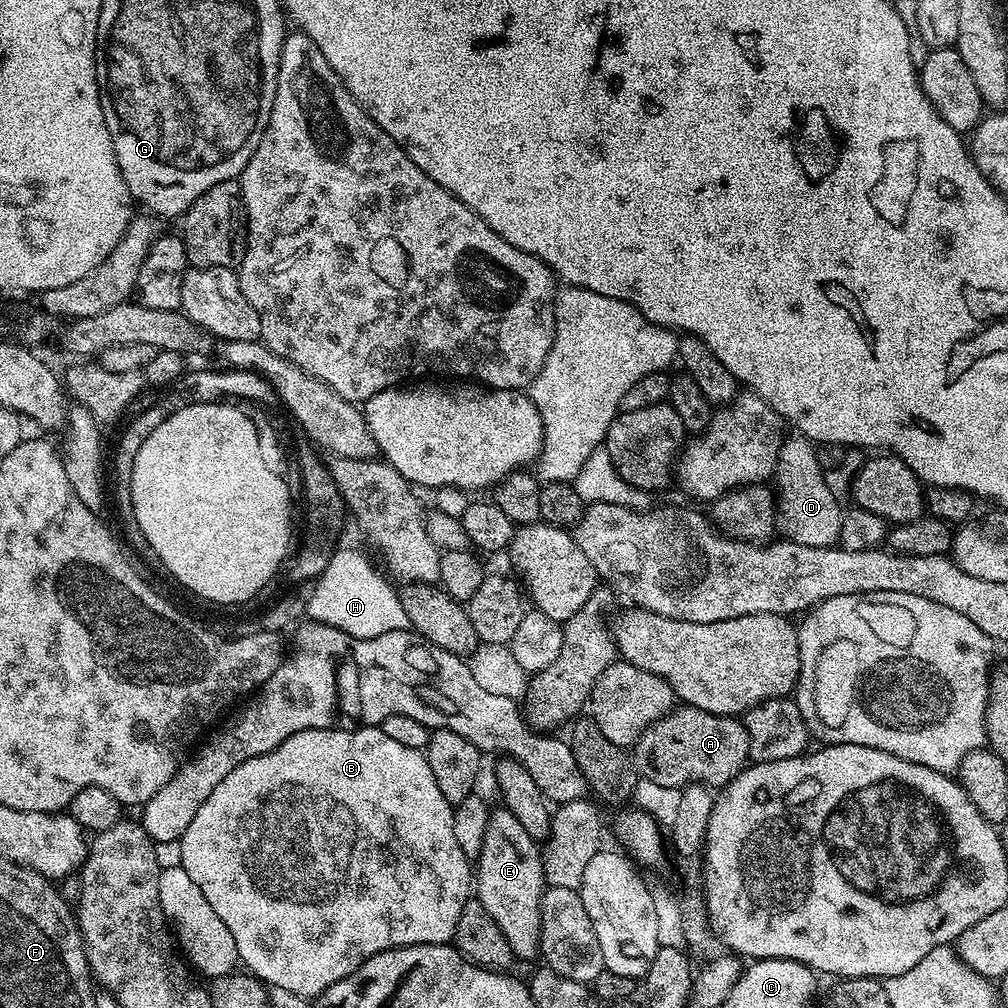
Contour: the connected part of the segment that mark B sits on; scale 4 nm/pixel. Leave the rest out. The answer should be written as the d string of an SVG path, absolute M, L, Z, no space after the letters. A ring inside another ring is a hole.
M361 726L351 730L347 728L302 730L298 734L286 738L286 742L282 742L282 746L278 746L258 758L250 758L246 762L242 762L242 766L238 766L238 770L230 770L230 774L226 774L226 778L222 778L222 782L218 782L218 786L214 786L214 794L210 794L210 798L206 798L206 802L202 802L198 814L194 814L190 826L186 826L186 834L182 834L182 838L178 841L182 850L180 867L186 870L186 874L190 874L190 879L202 889L202 895L205 896L206 902L210 902L210 906L217 912L218 918L222 918L222 922L226 922L230 934L234 934L234 946L238 946L240 964L251 975L257 976L259 980L263 980L265 984L272 988L290 990L290 994L298 994L305 998L313 998L312 996L320 998L340 979L354 974L372 955L388 951L391 948L409 947L412 944L447 944L455 937L458 918L462 915L462 906L466 906L474 888L474 868L466 858L466 854L462 854L462 846L458 846L458 838L454 835L453 811L453 804L446 798L446 794L442 794L442 790L438 790L438 782L434 782L434 770L430 770L427 755L419 748L402 746L402 742L397 742L396 739L382 734L379 726Z

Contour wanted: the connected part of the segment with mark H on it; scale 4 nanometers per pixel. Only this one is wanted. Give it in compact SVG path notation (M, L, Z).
M339 548L333 551L328 564L323 565L319 573L320 581L313 587L307 602L307 615L317 624L329 624L354 638L378 638L382 634L390 634L394 630L408 628L408 615L400 601L400 593L388 585L389 577L379 572L356 548Z

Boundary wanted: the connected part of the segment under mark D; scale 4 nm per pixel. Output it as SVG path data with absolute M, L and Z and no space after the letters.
M799 434L787 437L776 463L776 529L783 538L796 545L829 548L839 543L843 507L839 497L826 485L824 466L820 464L817 445Z

